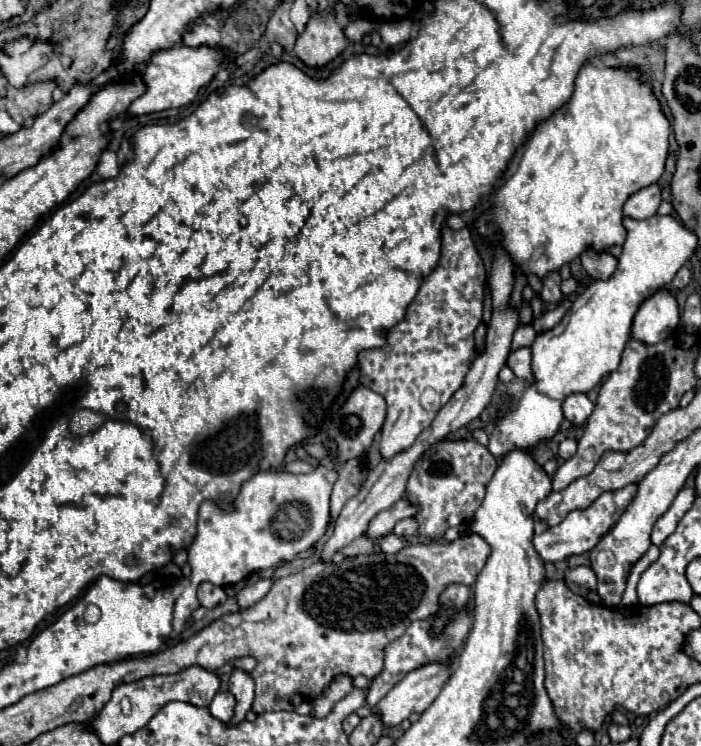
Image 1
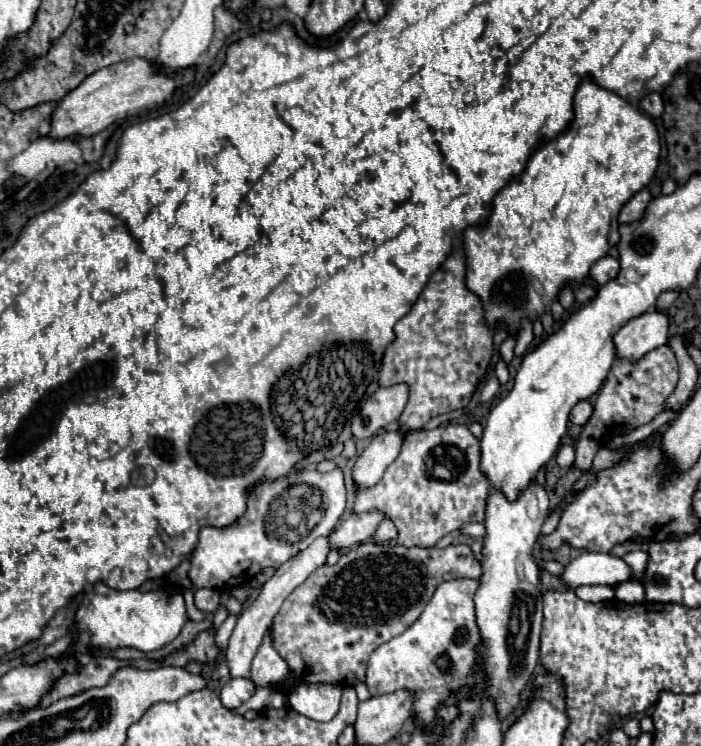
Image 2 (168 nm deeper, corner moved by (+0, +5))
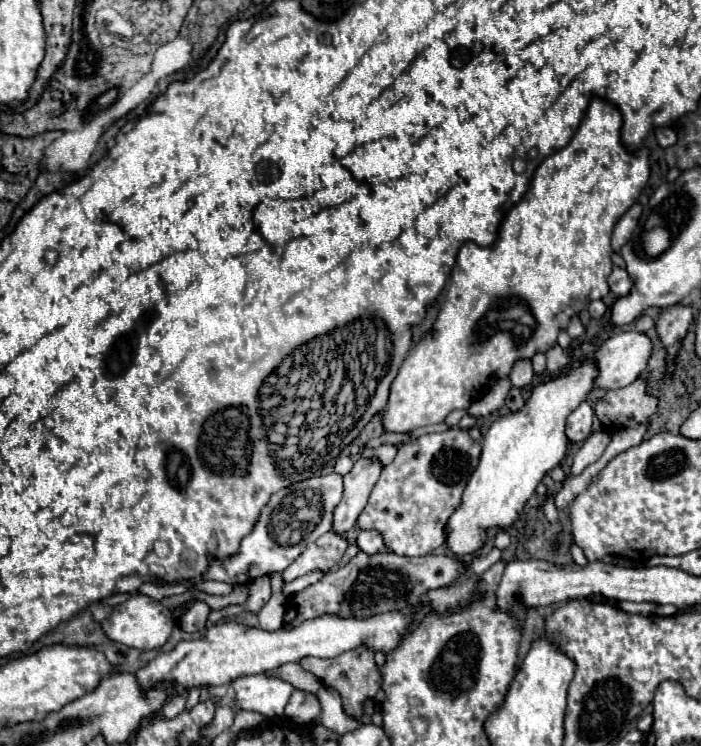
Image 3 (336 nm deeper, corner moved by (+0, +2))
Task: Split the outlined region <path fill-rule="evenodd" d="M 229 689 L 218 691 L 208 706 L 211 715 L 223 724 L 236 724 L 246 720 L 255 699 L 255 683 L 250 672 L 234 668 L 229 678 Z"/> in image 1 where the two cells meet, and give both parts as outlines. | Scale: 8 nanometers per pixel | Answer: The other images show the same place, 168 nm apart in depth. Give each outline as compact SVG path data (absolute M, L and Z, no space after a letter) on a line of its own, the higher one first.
M234 668L228 682L228 690L236 700L234 719L230 724L236 724L246 720L246 713L252 710L256 686L250 672L243 671L243 668Z
M227 690L218 691L208 707L215 719L222 721L223 724L230 724L231 719L234 719L235 706L235 696Z

